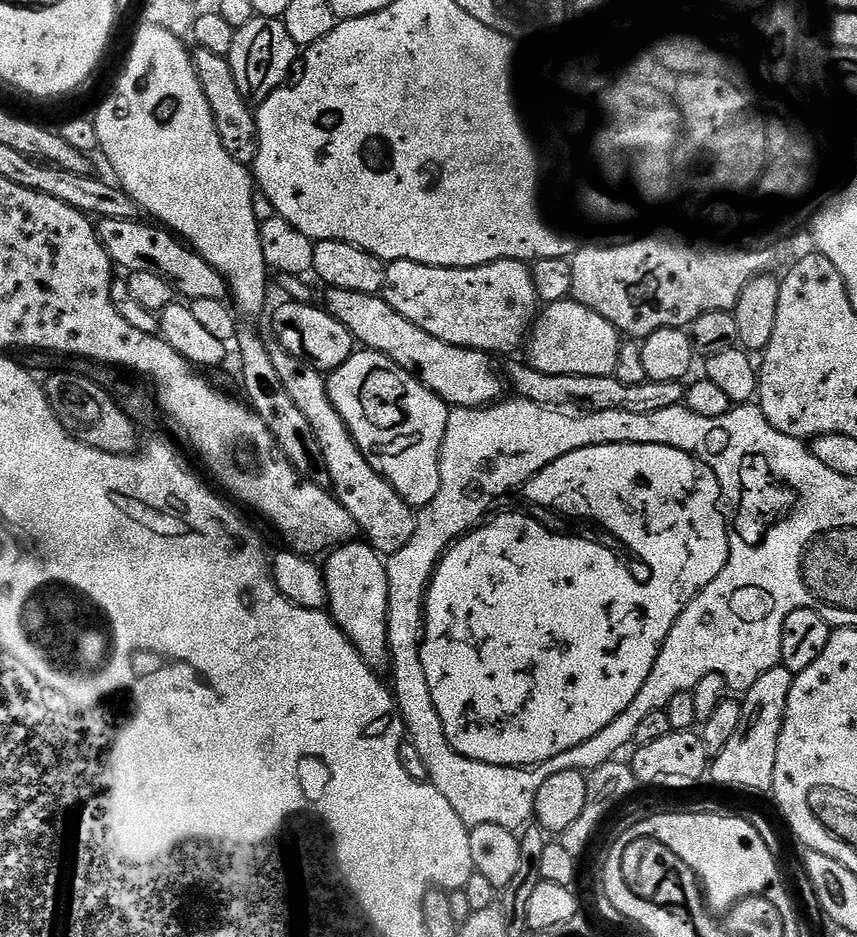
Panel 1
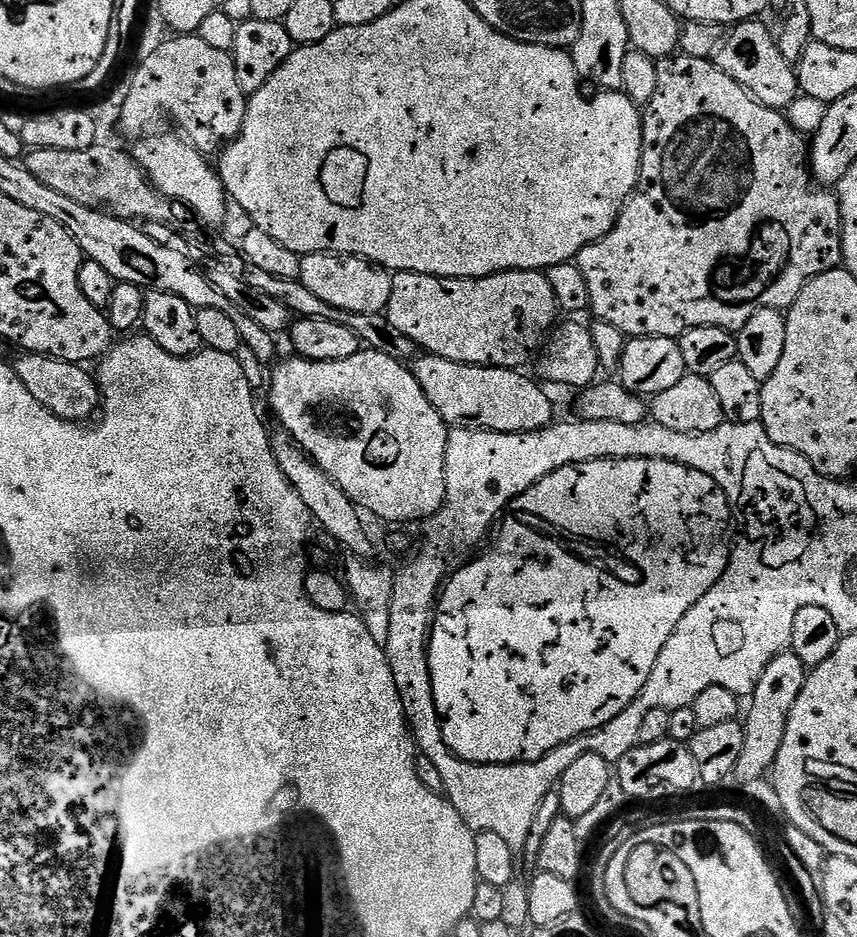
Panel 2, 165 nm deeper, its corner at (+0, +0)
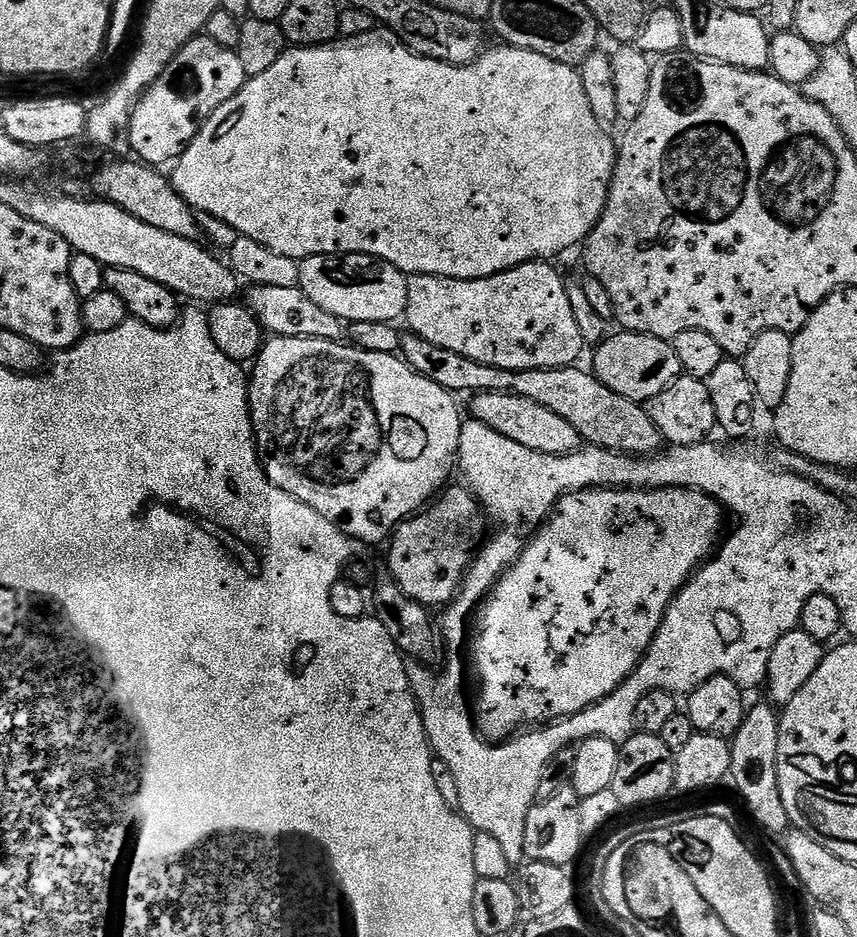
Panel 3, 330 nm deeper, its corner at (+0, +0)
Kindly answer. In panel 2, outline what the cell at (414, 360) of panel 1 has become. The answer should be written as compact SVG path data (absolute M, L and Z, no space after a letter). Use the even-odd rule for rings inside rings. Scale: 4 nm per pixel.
M420 354L411 361L410 371L449 429L541 432L553 423L551 398L532 376L533 381L515 368L483 368L480 364L459 364L441 356Z

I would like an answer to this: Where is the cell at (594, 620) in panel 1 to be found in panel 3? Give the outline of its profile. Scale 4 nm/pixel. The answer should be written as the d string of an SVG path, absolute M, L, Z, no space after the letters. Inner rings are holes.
M590 488L586 491L569 492L563 496L553 508L551 515L537 529L516 563L495 581L490 594L485 596L479 605L478 615L470 632L470 648L472 644L470 672L471 675L472 672L476 675L476 680L480 683L476 708L474 704L474 724L481 737L489 742L503 742L517 735L522 726L543 726L551 724L553 720L564 720L567 716L586 710L591 704L598 703L616 690L638 667L640 659L652 647L652 640L658 634L660 623L664 621L666 610L672 605L676 593L688 583L696 569L701 567L700 552L711 553L717 547L721 539L722 514L723 507L717 501L696 489ZM586 530L592 531L600 539L600 549L591 546L583 537Z

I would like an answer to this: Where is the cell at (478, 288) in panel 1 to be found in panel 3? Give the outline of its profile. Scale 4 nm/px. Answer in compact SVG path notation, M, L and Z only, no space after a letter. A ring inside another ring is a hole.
M548 262L523 264L517 268L511 268L505 272L494 274L490 278L478 278L477 280L451 280L440 276L408 276L408 311L406 321L413 333L426 342L434 342L434 346L442 346L442 350L454 350L454 354L462 354L462 358L470 358L474 362L482 362L486 366L498 366L502 370L542 370L543 368L567 368L575 365L580 356L580 351L586 348L582 334L578 334L578 322L574 322L574 310L570 306L568 286L565 277L560 277L552 269L553 265Z

